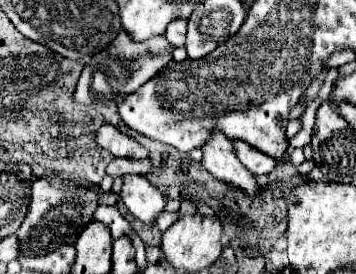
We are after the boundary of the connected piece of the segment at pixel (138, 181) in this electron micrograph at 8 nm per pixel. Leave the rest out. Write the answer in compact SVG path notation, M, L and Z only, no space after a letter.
M125 175L121 187L121 199L129 213L139 221L153 225L157 217L165 211L165 197L141 175Z

